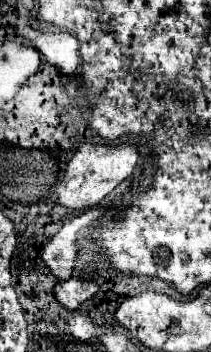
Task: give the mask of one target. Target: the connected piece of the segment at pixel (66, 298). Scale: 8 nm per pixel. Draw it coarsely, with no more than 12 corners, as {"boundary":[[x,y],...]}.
{"boundary":[[63,280],[55,298],[69,310],[91,298],[99,286],[93,280]]}

